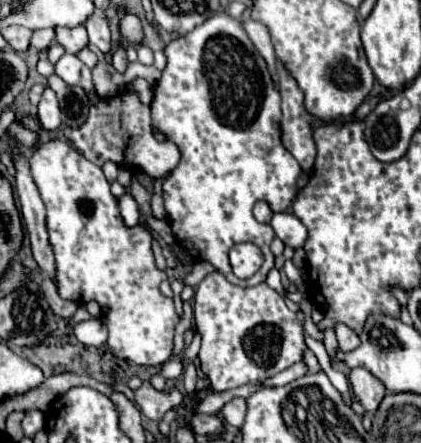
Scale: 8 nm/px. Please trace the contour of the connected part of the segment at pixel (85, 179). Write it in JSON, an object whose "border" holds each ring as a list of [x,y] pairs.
{"border":[[[62,140],[40,144],[30,160],[30,170],[48,210],[46,220],[48,220],[50,244],[56,256],[56,268],[58,268],[56,280],[60,296],[66,300],[74,300],[78,304],[86,304],[92,300],[100,304],[102,322],[108,328],[108,346],[118,358],[138,366],[164,364],[172,354],[172,338],[174,338],[174,328],[178,324],[178,314],[174,310],[172,298],[166,298],[160,292],[160,282],[166,278],[166,274],[154,266],[154,254],[152,254],[154,238],[148,226],[146,224],[126,226],[120,216],[118,200],[112,196],[110,182],[106,180],[102,168],[86,160],[80,152],[76,152],[70,144]]]}

